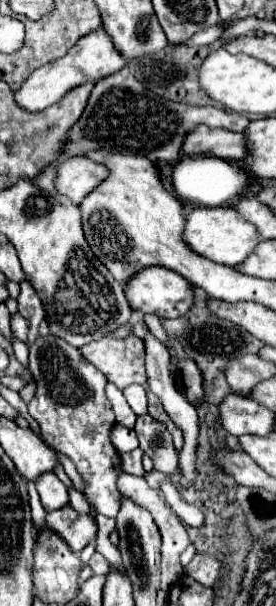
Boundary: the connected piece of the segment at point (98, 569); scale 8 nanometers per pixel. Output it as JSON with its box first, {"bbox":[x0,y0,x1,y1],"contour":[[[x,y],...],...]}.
{"bbox":[89,553,109,575],"contour":[[[95,553],[89,561],[89,567],[95,575],[106,575],[109,572],[109,563],[103,555]]]}

